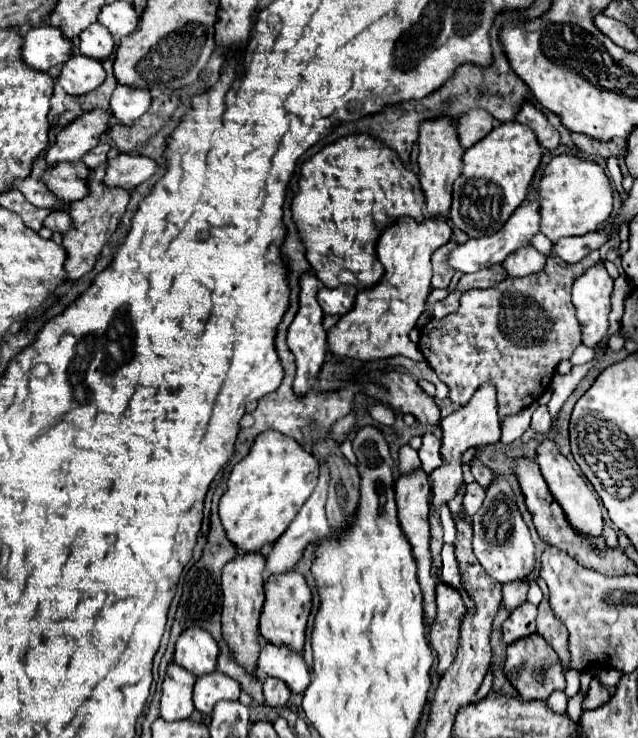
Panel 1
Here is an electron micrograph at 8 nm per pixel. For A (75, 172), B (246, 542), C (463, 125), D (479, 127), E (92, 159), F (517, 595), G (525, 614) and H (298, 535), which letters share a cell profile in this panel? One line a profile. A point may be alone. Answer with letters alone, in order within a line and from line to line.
A
B
C D
E
F
G
H

